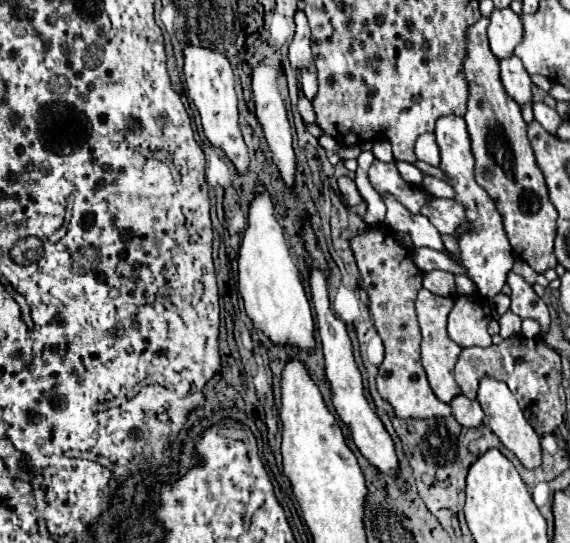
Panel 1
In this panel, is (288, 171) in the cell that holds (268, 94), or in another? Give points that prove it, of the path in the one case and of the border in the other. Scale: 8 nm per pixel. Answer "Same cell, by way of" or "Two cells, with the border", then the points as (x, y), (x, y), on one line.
Same cell, by way of (273, 107)

